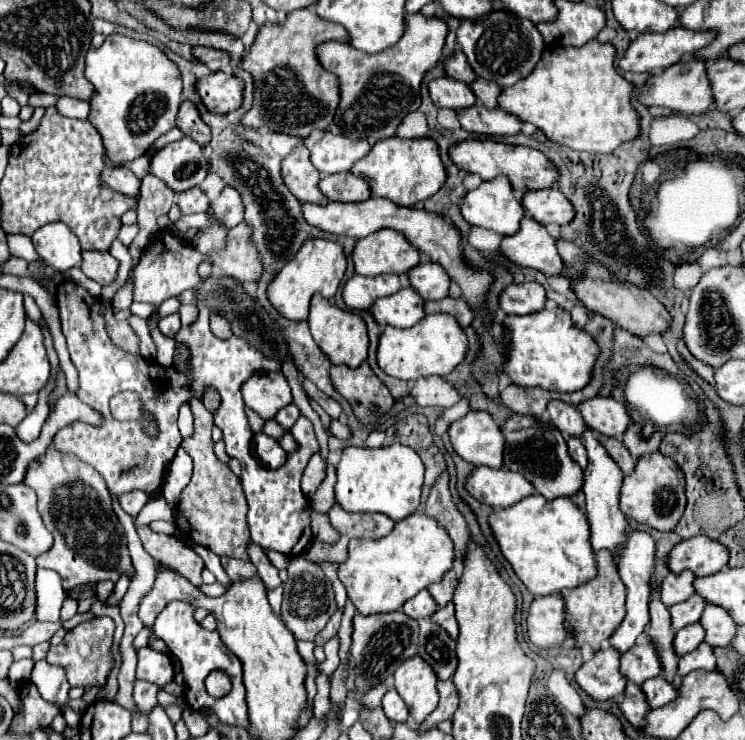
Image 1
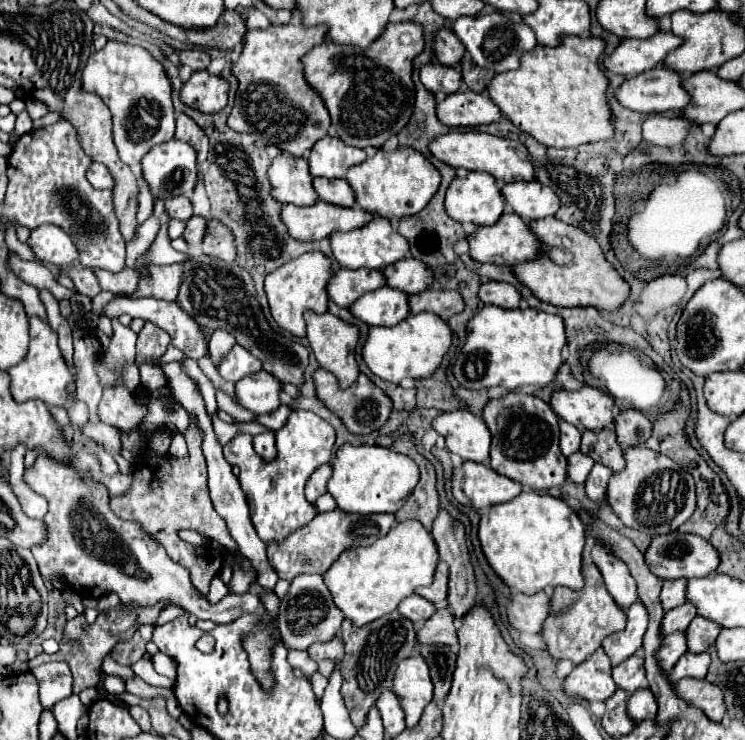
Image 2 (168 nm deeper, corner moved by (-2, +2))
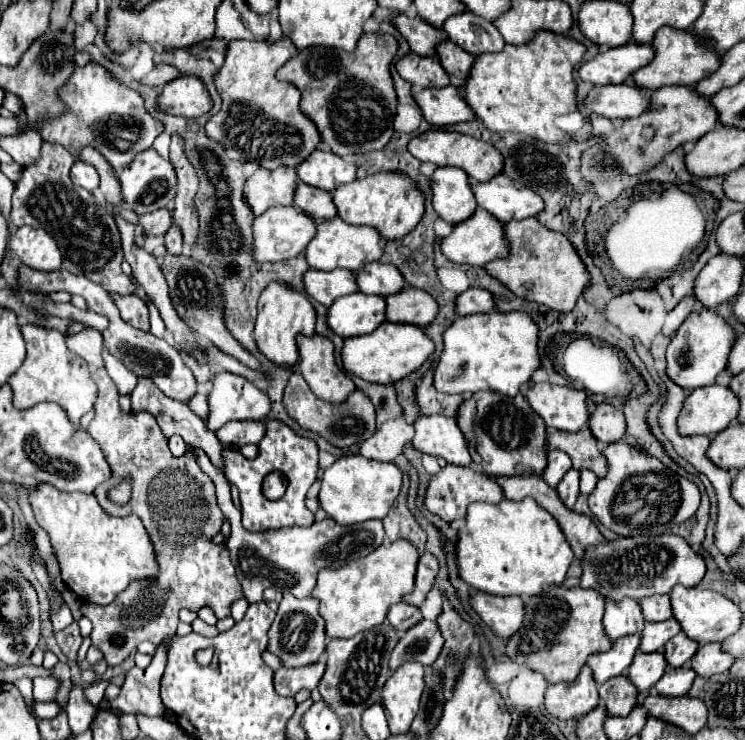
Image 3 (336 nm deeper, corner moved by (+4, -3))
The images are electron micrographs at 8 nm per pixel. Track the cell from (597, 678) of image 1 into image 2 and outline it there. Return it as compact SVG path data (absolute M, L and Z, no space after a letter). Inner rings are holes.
M595 650L589 660L575 666L575 670L567 676L563 684L567 696L579 696L589 702L607 700L617 690L617 686L613 684L611 668L613 666L605 650Z

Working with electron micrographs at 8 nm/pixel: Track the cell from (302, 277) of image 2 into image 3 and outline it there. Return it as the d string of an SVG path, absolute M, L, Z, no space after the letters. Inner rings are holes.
M271 283L259 299L259 315L255 323L255 343L261 355L265 355L273 365L279 367L295 367L299 353L297 353L297 335L313 335L315 333L315 309L307 301L307 297L299 291L283 283Z

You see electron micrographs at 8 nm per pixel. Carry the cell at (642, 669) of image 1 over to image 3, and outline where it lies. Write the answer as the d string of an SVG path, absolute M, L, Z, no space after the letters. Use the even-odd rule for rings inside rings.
M619 675L599 687L599 697L609 717L627 717L629 711L635 707L637 689L625 675Z

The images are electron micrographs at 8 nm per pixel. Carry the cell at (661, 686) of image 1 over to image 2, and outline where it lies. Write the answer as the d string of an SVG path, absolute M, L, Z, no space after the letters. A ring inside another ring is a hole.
M649 688L645 690L635 690L627 702L629 708L629 716L639 722L639 720L647 720L647 718L655 718L657 716L657 700L653 698L653 692Z

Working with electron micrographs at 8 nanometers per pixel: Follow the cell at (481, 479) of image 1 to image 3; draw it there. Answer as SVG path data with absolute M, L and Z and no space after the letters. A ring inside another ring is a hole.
M447 465L443 467L439 473L435 473L429 481L429 487L427 487L427 493L425 493L425 507L441 517L443 521L451 523L451 521L457 521L457 519L463 519L465 517L465 511L471 503L475 501L485 501L485 503L499 503L503 499L503 491L497 487L497 483L487 477L485 473L479 473L479 471L473 471L471 467L459 467L459 465ZM451 503L455 503L455 511L459 513L451 513L449 507Z

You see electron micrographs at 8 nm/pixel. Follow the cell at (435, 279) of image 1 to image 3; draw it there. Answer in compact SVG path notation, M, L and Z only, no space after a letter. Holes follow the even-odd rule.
M381 261L367 263L363 271L355 273L355 279L357 279L357 287L361 293L379 295L379 297L397 293L405 285L401 273L395 267L391 267L391 263L381 263Z

